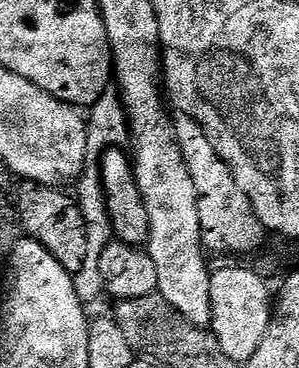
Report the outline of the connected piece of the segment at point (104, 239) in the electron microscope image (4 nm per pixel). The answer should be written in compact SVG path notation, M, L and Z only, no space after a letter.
M109 90L98 98L90 106L86 116L88 125L88 154L89 161L84 164L76 186L75 195L79 208L82 210L87 228L87 258L80 272L75 273L74 282L76 293L79 294L81 303L90 304L103 295L103 284L99 278L99 261L101 252L110 244L114 238L112 224L106 204L106 196L103 190L101 178L101 158L108 148L124 146L129 143L130 129L128 127L128 113L124 111L124 101L120 99L119 91Z

